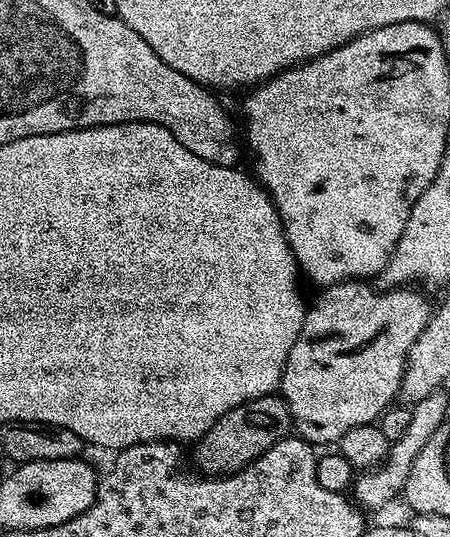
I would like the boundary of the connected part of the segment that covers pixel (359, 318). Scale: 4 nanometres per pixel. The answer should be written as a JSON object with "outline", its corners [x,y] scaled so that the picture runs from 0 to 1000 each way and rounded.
{"outline":[[[764,523],[762,527],[753,527],[751,531],[733,531],[729,536],[720,540],[722,546],[713,555],[707,557],[704,562],[689,566],[684,574],[678,577],[678,600],[673,601],[673,609],[664,616],[664,631],[656,631],[656,646],[647,646],[647,661],[638,661],[638,683],[633,685],[633,696],[629,698],[629,706],[624,708],[624,721],[620,726],[622,737],[631,739],[636,758],[644,765],[644,780],[649,784],[649,797],[656,801],[658,812],[671,814],[676,821],[687,823],[689,829],[698,832],[711,832],[711,829],[722,829],[713,832],[731,832],[738,825],[756,823],[758,814],[762,810],[771,810],[771,803],[780,803],[780,795],[807,795],[809,791],[831,790],[847,777],[856,764],[864,762],[867,756],[876,752],[884,745],[887,734],[891,730],[891,708],[896,706],[896,691],[900,689],[900,678],[904,676],[904,669],[909,667],[909,655],[913,654],[913,646],[922,646],[922,631],[931,631],[931,624],[940,616],[940,609],[949,609],[949,601],[953,600],[958,588],[958,566],[953,568],[953,561],[942,553],[936,544],[918,534],[884,534],[880,538],[856,538],[849,542],[844,536],[827,538],[827,529],[813,527],[811,523]]]}

